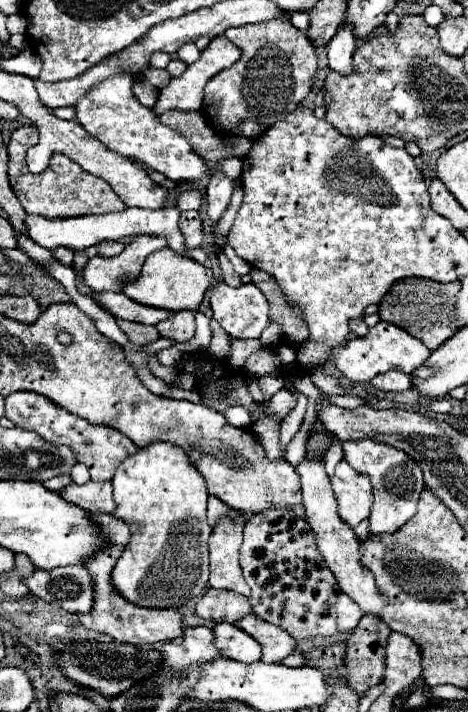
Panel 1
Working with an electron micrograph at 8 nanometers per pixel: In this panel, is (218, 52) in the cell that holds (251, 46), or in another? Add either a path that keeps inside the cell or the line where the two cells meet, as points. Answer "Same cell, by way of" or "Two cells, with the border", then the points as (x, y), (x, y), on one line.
Two cells, with the border (204, 89), (214, 75), (232, 67), (242, 56), (242, 50), (233, 43), (230, 43), (225, 35)

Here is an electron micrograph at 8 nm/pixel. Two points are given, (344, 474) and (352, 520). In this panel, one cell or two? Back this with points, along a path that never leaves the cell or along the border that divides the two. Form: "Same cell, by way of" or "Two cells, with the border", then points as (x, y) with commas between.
Same cell, by way of (354, 494)

